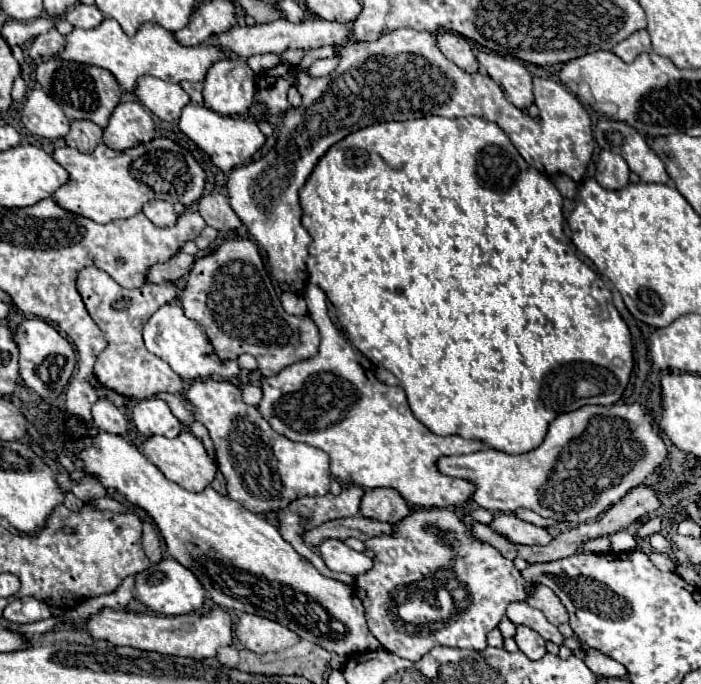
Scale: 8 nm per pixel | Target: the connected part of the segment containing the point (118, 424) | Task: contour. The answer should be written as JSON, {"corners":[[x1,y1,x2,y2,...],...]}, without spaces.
{"corners":[[97,401,93,405,93,421,97,423,97,427,101,431,105,431,109,435,127,437,127,419,109,401]]}

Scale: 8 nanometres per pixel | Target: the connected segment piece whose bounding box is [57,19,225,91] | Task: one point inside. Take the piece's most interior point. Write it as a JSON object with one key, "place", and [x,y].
{"place":[153,51]}

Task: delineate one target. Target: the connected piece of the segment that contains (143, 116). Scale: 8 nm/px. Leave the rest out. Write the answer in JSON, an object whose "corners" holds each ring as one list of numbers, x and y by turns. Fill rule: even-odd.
{"corners":[[125,101,115,107,115,111,109,119,109,125,103,129,103,143,115,151,123,151,123,149,135,147,139,143,147,143,149,139,153,139,153,135,155,135,155,125,153,125,151,115,145,111,145,107,141,107,139,103,133,103,133,101]]}

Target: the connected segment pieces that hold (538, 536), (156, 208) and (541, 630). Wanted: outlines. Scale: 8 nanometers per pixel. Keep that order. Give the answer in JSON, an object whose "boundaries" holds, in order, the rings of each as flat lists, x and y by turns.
{"boundaries":[[[511,513,495,515,491,527,495,527,495,531,499,531,501,535,507,535,507,539,511,539,513,543,523,543,523,545,547,545,553,539,545,527,527,523]],[[151,201,151,203,145,203,143,205,143,213,157,227,173,227,177,223,177,217,179,217,175,213,173,205,167,203,167,201]],[[513,602,506,609,506,616,515,623,515,625,527,625,531,629,535,629,543,639,549,639,557,645,567,645,571,651,581,649,581,643,571,637,571,639,563,639,561,633,557,631,555,625,551,625,545,615,539,609,533,609,526,602]]]}

